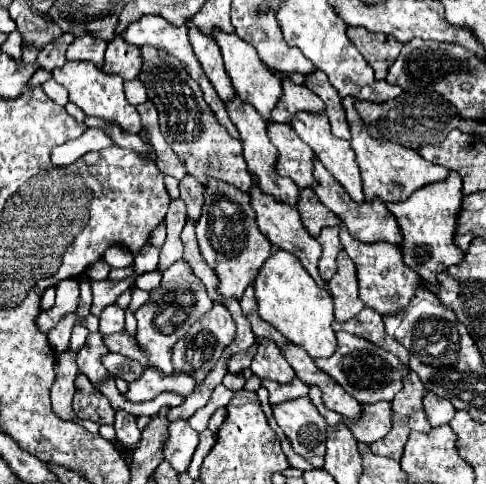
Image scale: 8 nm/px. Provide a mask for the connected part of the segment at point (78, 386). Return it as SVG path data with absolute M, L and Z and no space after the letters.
M81 372L75 376L75 390L77 392L73 398L73 410L79 418L87 418L97 424L115 422L115 410L111 408L109 400Z

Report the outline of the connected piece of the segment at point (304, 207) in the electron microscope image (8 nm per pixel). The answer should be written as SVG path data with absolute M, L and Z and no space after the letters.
M305 188L305 190L299 190L299 200L297 200L297 210L301 214L301 222L303 226L307 228L307 232L317 238L317 234L321 232L321 228L325 226L339 226L339 218L329 210L325 208L317 194L311 190L311 188Z

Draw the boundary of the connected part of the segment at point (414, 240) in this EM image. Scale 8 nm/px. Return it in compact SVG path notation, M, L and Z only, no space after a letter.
M449 172L445 180L415 190L407 200L387 204L389 212L397 218L397 224L401 228L403 240L399 248L403 252L403 262L427 282L437 282L435 274L463 260L463 252L453 242L455 216L461 208L461 198L463 198L461 184L463 184L461 176L457 172Z

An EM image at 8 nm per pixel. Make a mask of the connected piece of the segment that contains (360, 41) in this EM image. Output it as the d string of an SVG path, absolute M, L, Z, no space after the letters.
M349 26L347 36L353 42L353 46L361 52L361 56L369 62L369 66L375 70L375 78L385 80L403 44L395 42L393 36L373 34L373 32L367 32L367 28L359 28L359 26Z

